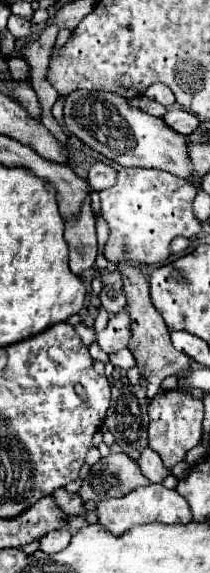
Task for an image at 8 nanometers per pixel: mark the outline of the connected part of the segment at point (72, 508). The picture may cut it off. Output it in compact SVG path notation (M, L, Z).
M60 488L52 494L52 498L54 498L56 506L60 510L64 510L64 514L68 514L68 516L72 516L72 514L82 516L84 514L84 502L80 500L78 494L68 494L64 488Z

